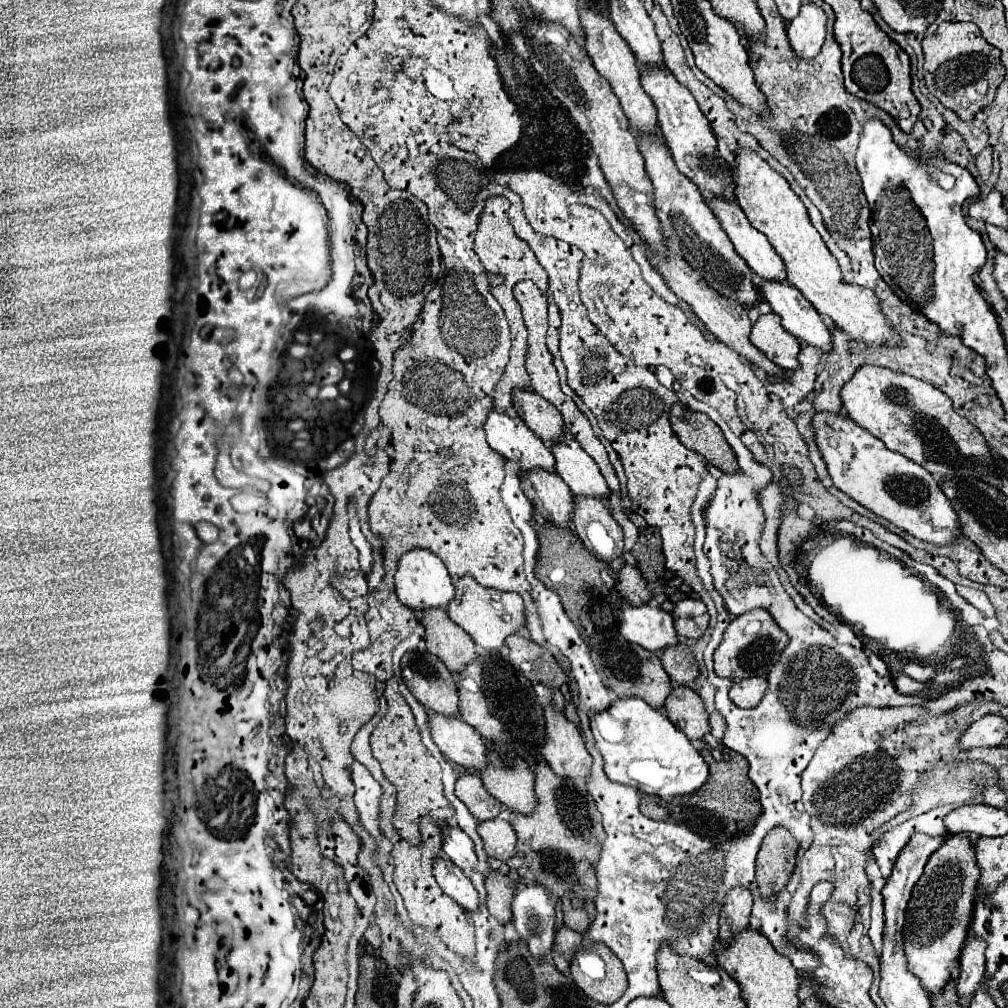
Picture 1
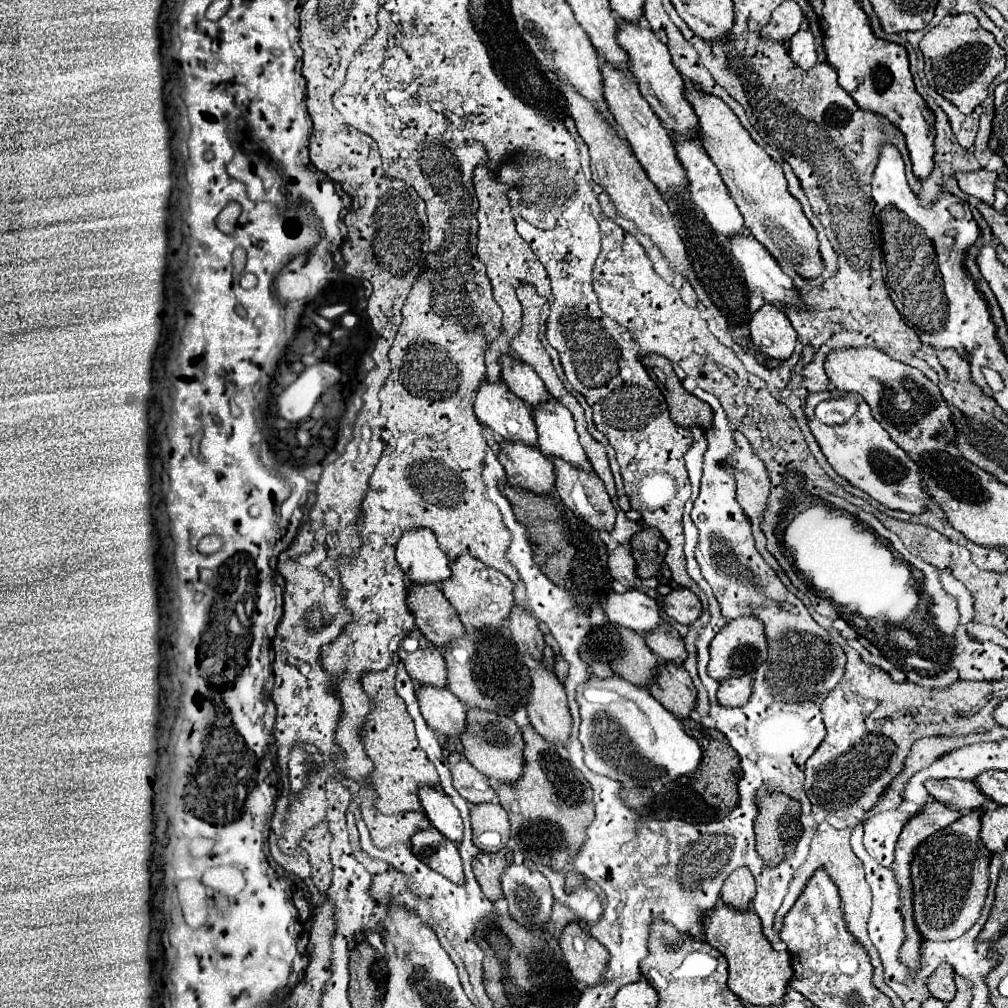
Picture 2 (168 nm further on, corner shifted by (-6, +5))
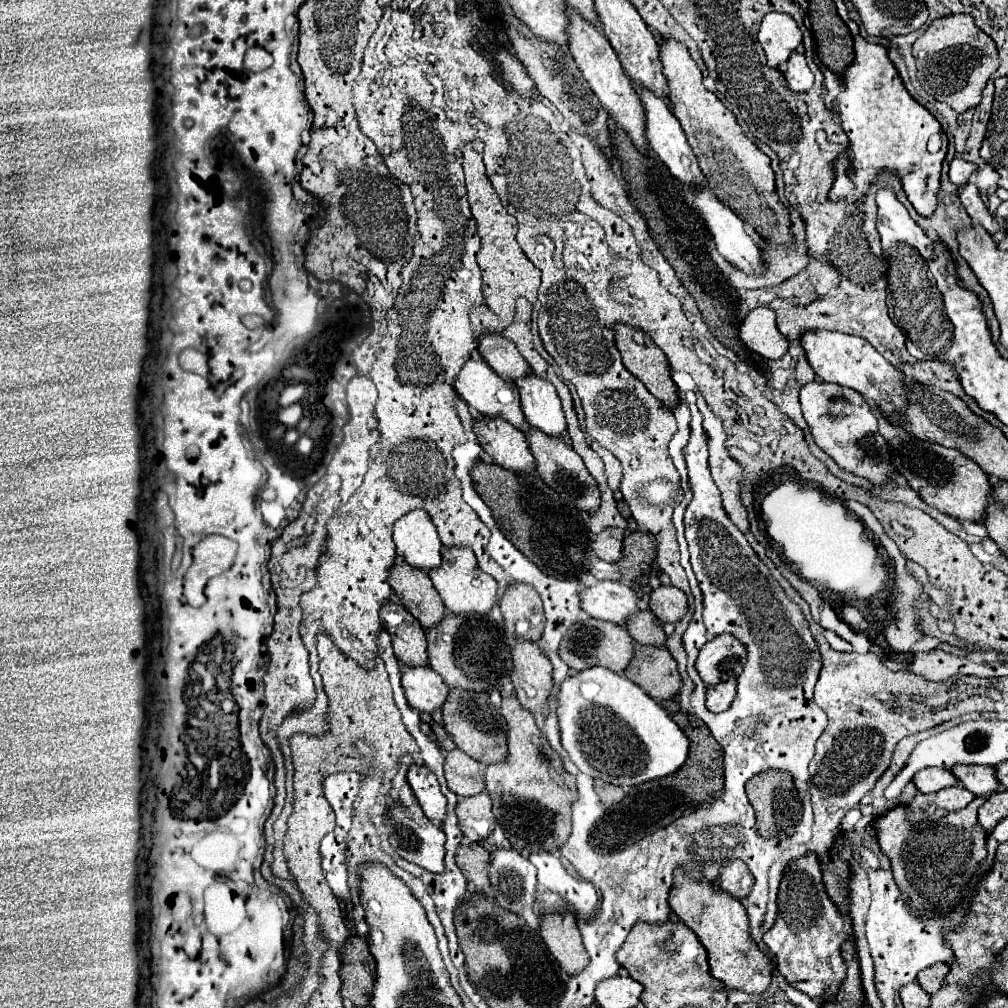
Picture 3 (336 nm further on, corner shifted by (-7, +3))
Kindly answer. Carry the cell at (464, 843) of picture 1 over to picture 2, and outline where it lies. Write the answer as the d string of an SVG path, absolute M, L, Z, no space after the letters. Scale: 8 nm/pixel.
M419 787L419 801L421 807L435 829L439 829L449 841L459 843L463 837L463 821L455 811L451 799L439 787Z

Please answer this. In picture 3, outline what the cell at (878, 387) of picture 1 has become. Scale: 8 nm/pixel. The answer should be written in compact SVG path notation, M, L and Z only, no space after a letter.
M820 329L804 333L802 347L806 351L808 363L822 381L856 389L864 395L868 403L874 403L880 415L886 417L890 423L894 423L894 419L904 421L904 413L910 403L904 373L896 369L890 361L886 361L868 341L864 341L862 337Z

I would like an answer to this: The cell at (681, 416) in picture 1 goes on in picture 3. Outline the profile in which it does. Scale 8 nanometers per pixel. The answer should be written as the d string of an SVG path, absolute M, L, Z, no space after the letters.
M616 325L616 347L620 349L622 353L622 363L624 367L636 375L656 397L658 401L662 401L662 405L666 409L674 409L678 403L680 403L680 397L678 397L678 387L676 383L672 381L670 377L670 365L666 361L666 355L662 353L660 347L656 347L650 337L646 333L642 333L640 329L634 329L634 327L628 327L628 325Z

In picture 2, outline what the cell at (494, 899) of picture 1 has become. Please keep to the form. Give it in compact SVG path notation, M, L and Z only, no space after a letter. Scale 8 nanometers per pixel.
M505 849L497 851L497 853L479 853L473 857L471 861L473 865L473 873L477 877L477 883L481 887L481 891L485 893L487 899L497 899L503 895L501 887L499 887L499 875L503 873L503 867L507 867L507 857L505 857Z

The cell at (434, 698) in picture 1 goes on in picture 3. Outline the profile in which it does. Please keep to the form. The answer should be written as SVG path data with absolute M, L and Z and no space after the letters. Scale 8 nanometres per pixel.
M396 601L388 603L380 611L384 629L392 637L392 647L400 663L406 665L428 665L426 633L418 621Z

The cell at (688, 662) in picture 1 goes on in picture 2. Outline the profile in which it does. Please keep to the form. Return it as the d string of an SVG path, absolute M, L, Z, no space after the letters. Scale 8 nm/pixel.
M663 621L657 629L649 631L645 635L645 643L647 647L661 659L665 661L673 661L673 663L683 663L683 659L687 657L685 647L683 647L683 639L681 635L669 625L669 621Z

